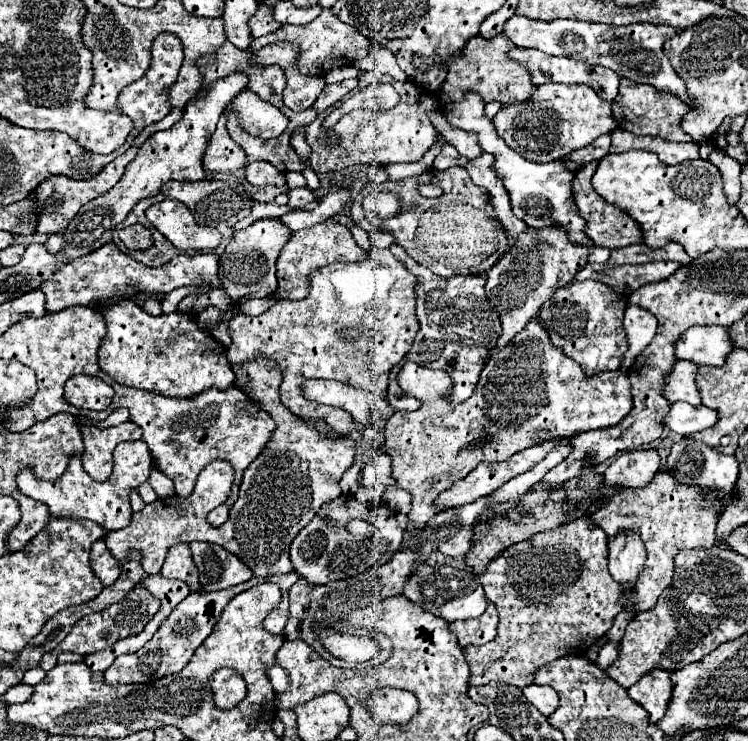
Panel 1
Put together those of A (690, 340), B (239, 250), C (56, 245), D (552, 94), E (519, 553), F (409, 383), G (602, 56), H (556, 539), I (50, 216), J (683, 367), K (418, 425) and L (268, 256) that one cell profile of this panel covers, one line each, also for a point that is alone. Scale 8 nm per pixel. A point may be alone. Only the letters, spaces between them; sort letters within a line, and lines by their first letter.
A
B L
C
D
E H
F K
G
I
J

